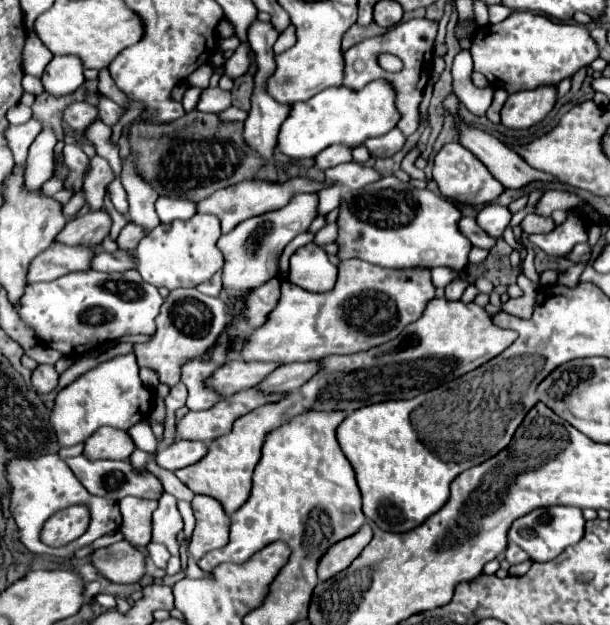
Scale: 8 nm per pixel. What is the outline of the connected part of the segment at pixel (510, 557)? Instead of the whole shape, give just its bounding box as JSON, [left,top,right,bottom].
[506,544,530,564]

